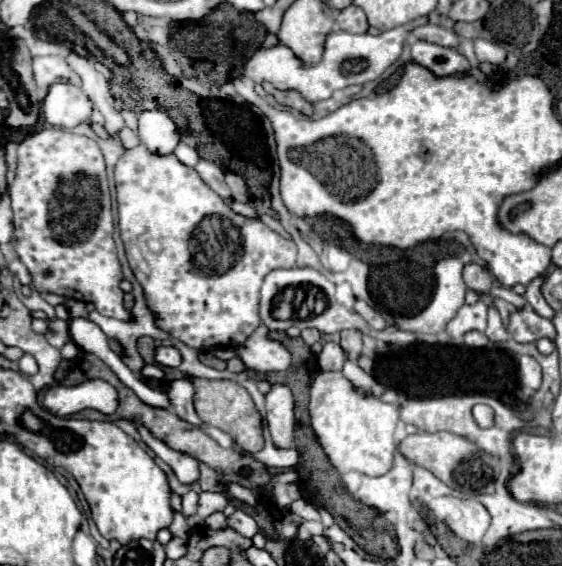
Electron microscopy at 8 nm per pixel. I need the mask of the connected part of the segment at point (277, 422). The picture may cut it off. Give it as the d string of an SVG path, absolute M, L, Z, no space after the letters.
M274 384L266 394L266 420L276 448L290 448L294 440L294 398L288 386Z

